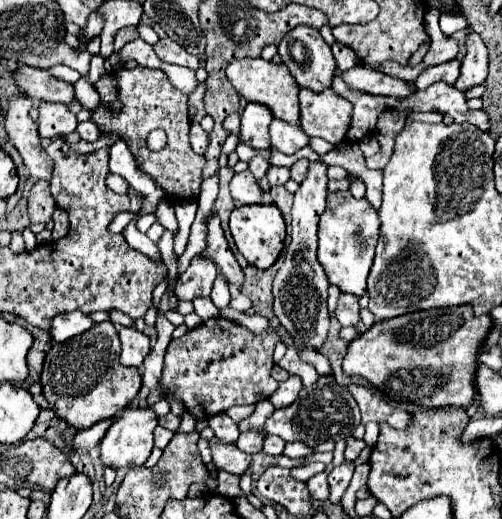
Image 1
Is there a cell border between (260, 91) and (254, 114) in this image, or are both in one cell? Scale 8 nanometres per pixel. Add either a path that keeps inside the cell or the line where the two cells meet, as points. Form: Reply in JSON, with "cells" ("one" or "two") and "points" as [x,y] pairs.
{"cells":"two","points":[[249,102],[265,105],[265,107],[268,107],[271,110],[271,113],[273,113],[274,118]]}

